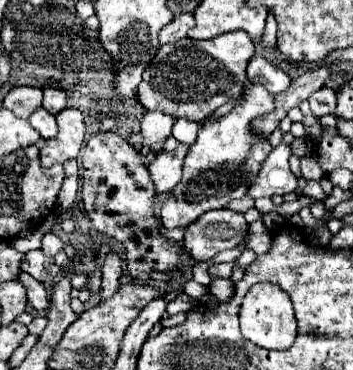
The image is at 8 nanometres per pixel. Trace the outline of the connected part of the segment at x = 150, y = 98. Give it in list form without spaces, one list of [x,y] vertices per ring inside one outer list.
[[[230,31],[210,41],[194,41],[190,37],[184,37],[182,41],[160,45],[156,57],[150,61],[146,73],[142,75],[142,83],[138,87],[136,97],[146,111],[160,111],[172,115],[174,119],[184,117],[190,121],[202,121],[226,101],[242,95],[246,83],[246,65],[252,55],[254,55],[254,41],[246,31]]]

